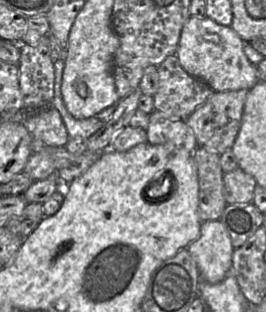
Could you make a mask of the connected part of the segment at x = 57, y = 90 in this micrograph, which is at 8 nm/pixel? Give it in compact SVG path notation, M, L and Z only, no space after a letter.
M60 59L54 62L54 95L51 105L59 111L70 139L77 137L88 139L103 127L104 123L97 117L76 119L68 112L61 93L64 66L65 63Z

